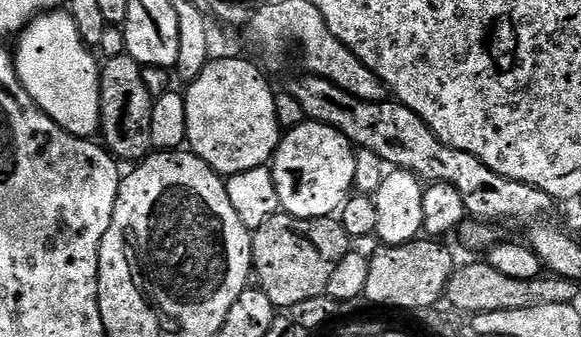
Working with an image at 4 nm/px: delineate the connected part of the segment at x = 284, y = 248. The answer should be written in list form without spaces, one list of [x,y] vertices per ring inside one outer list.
[[[278,213],[271,217],[271,221],[266,221],[264,225],[259,225],[259,229],[252,232],[253,236],[253,270],[256,286],[267,297],[271,297],[273,306],[278,309],[292,309],[299,305],[299,301],[308,301],[310,297],[319,297],[325,294],[327,281],[331,281],[331,273],[335,273],[335,268],[339,266],[339,261],[347,257],[351,250],[351,240],[347,229],[343,229],[340,218],[330,217],[328,219],[304,219]]]

